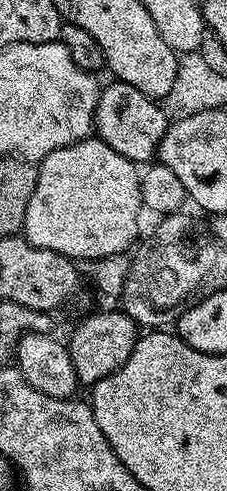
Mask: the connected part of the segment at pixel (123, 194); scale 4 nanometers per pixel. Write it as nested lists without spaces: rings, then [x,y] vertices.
[[[95,135],[70,147],[50,151],[37,168],[37,183],[27,204],[23,237],[29,245],[61,253],[63,257],[81,257],[87,263],[101,257],[127,254],[137,244],[136,232],[140,229],[140,175],[137,162],[118,155],[114,147],[106,147],[106,143]]]

